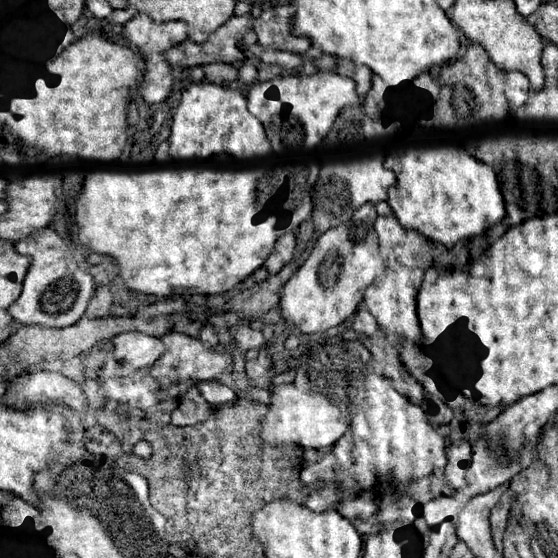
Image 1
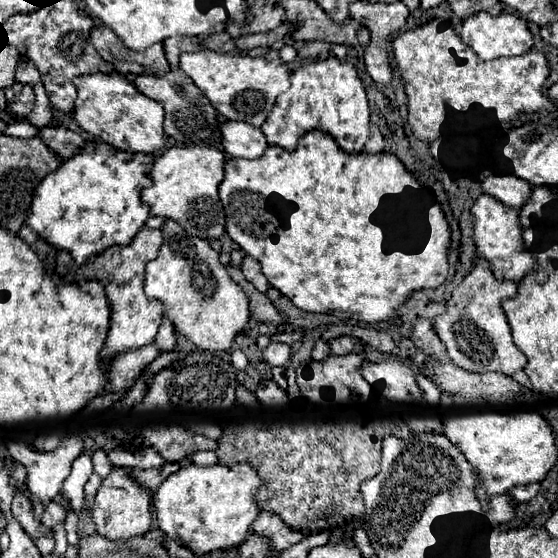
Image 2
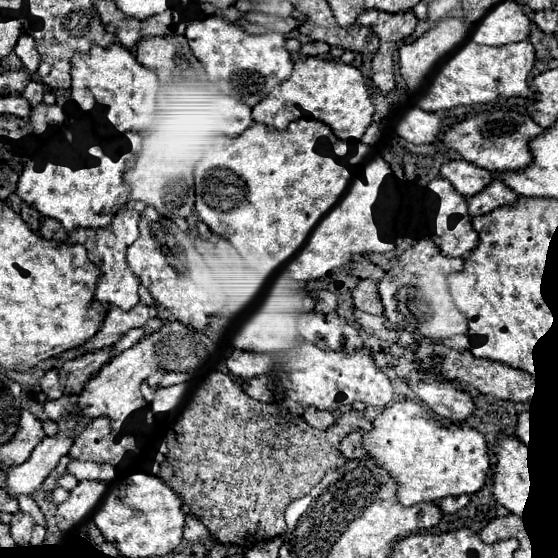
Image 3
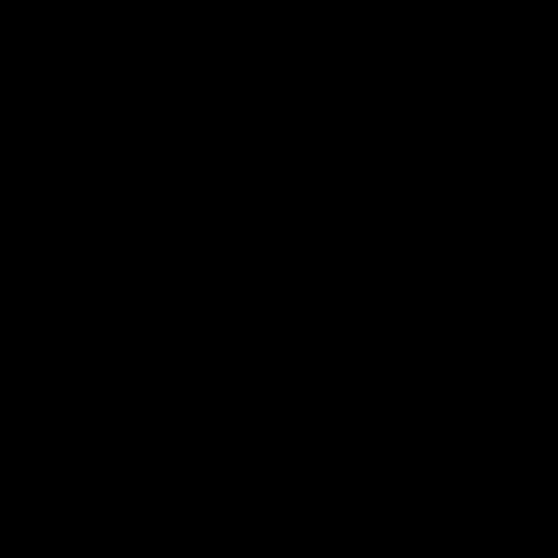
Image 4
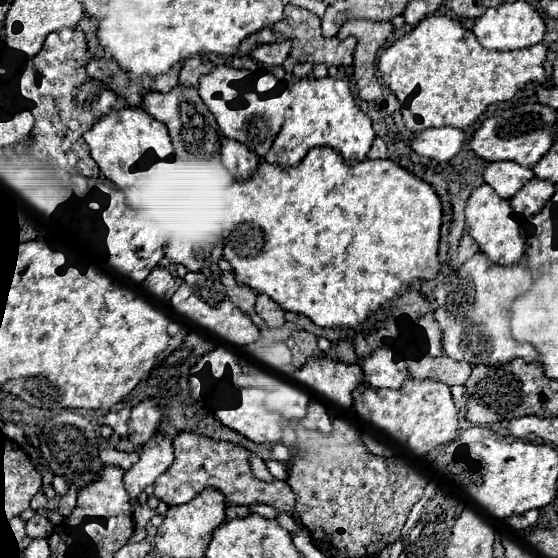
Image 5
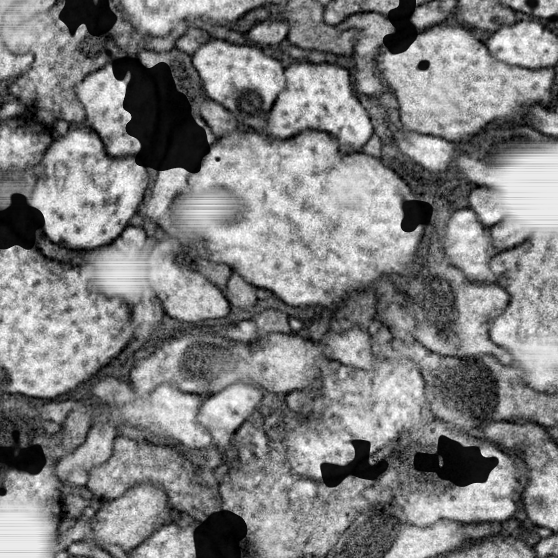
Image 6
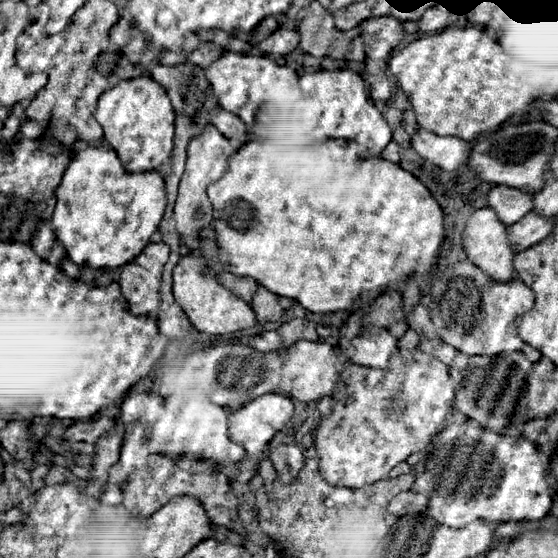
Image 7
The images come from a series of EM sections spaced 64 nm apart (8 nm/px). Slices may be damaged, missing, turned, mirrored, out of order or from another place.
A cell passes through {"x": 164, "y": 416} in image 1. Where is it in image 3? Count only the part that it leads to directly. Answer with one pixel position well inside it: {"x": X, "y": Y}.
{"x": 319, "y": 419}

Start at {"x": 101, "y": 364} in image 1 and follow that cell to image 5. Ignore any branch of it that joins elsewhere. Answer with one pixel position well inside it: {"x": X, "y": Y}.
{"x": 386, "y": 370}

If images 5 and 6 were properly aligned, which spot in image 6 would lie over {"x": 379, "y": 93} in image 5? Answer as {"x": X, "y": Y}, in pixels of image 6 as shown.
{"x": 380, "y": 89}

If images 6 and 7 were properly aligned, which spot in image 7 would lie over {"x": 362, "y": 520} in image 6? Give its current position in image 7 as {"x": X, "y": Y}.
{"x": 400, "y": 524}

